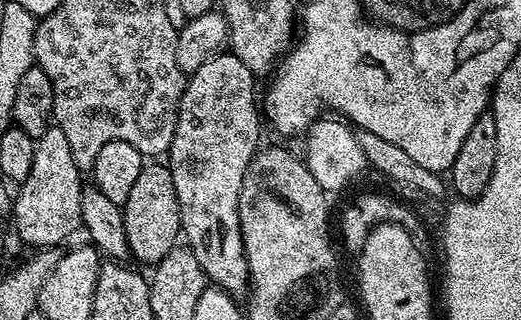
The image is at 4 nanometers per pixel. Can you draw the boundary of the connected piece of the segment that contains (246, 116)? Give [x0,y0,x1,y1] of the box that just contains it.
[167,51,263,299]

